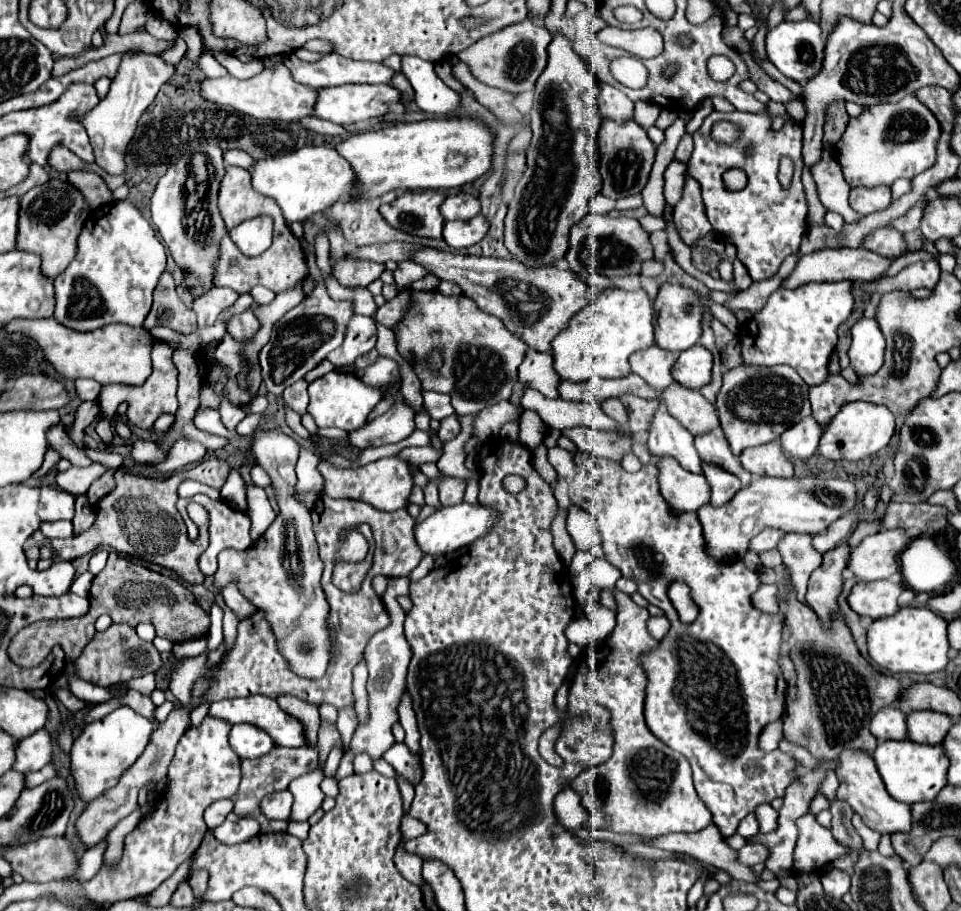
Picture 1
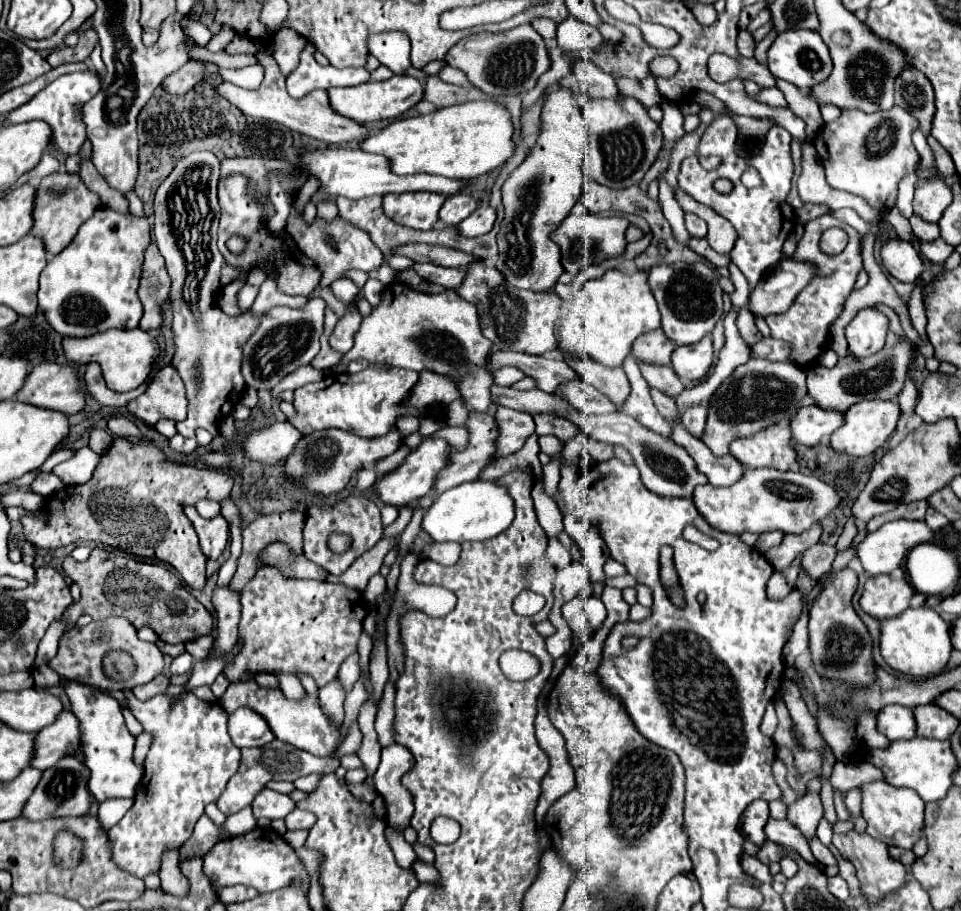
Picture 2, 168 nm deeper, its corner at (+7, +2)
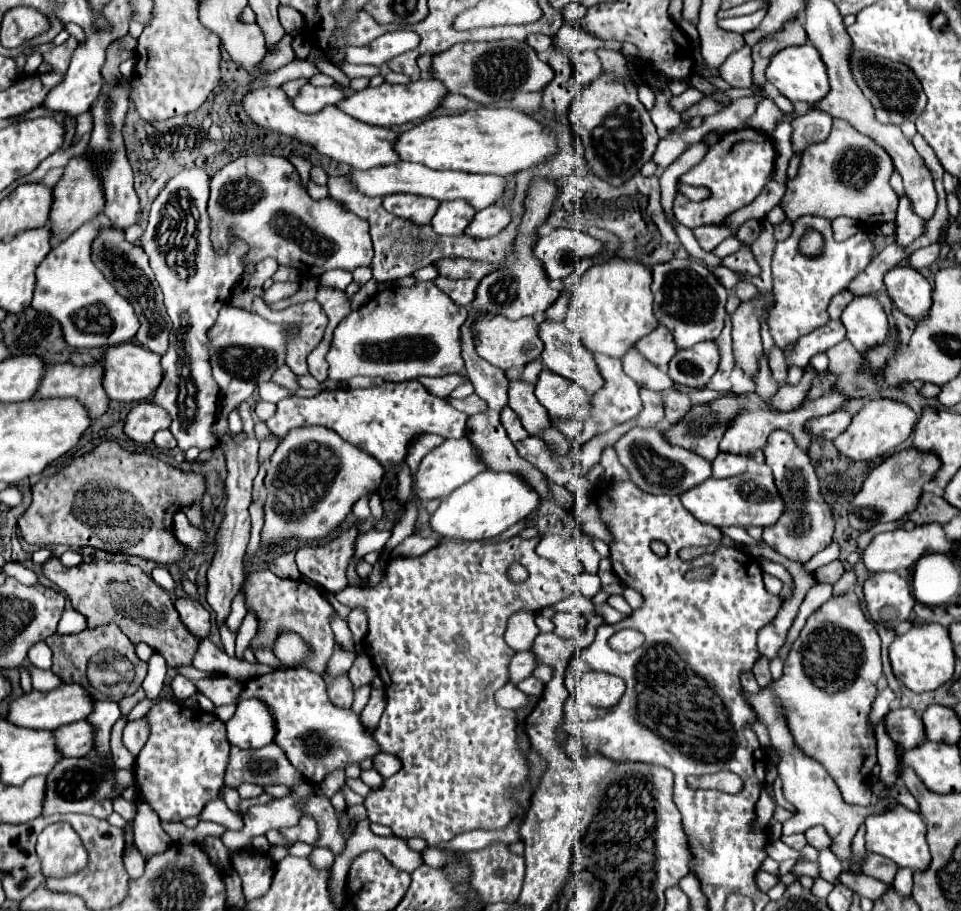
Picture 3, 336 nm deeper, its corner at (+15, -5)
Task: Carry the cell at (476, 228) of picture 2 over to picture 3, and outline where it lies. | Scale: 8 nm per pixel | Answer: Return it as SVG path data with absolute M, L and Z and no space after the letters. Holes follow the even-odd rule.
M488 206L472 218L468 230L464 230L472 238L490 238L496 236L510 222L510 214L504 206Z

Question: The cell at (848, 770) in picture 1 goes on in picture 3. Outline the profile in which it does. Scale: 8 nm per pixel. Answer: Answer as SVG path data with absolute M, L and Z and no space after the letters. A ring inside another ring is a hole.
M894 804L888 806L882 814L870 814L866 818L866 850L886 856L894 860L900 868L912 868L912 870L924 870L930 864L930 852L926 844L926 826L918 812Z

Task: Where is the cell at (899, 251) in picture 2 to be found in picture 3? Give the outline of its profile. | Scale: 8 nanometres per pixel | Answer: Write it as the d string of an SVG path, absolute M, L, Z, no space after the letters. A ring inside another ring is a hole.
M894 266L886 276L884 284L892 302L910 318L920 320L928 314L932 304L930 282L912 266Z

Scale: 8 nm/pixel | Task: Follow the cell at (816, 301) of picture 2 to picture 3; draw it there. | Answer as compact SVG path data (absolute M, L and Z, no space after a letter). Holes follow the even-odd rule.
M802 216L796 220L794 230L788 240L778 242L772 258L772 274L774 274L774 292L776 292L776 306L774 312L768 316L768 328L774 338L776 346L788 346L796 342L800 336L828 324L828 304L834 294L842 292L872 260L874 246L864 232L854 234L844 242L834 242L832 238L832 220L818 218L818 216ZM808 230L816 230L822 234L826 248L824 254L818 258L808 258L800 252L802 234Z

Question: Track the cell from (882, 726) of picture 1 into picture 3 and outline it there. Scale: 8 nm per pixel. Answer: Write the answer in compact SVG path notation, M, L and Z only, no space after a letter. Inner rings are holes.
M912 708L890 710L884 716L884 724L892 742L904 750L914 748L924 736L924 724L920 718L916 718Z

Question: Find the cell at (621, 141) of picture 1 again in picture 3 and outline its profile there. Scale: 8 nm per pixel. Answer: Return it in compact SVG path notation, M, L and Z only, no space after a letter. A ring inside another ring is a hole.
M604 74L594 84L582 88L580 96L572 102L570 120L584 148L586 166L610 186L622 186L628 178L638 174L640 168L652 160L660 140L650 114L638 100L634 82L620 82L616 78L604 80Z

